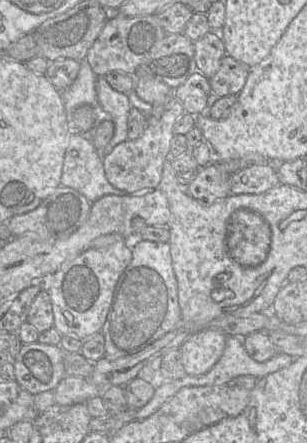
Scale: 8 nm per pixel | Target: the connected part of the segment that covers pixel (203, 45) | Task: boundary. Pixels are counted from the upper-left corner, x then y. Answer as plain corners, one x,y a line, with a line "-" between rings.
210,31
194,42
196,68
206,78
212,78
226,55
220,31

